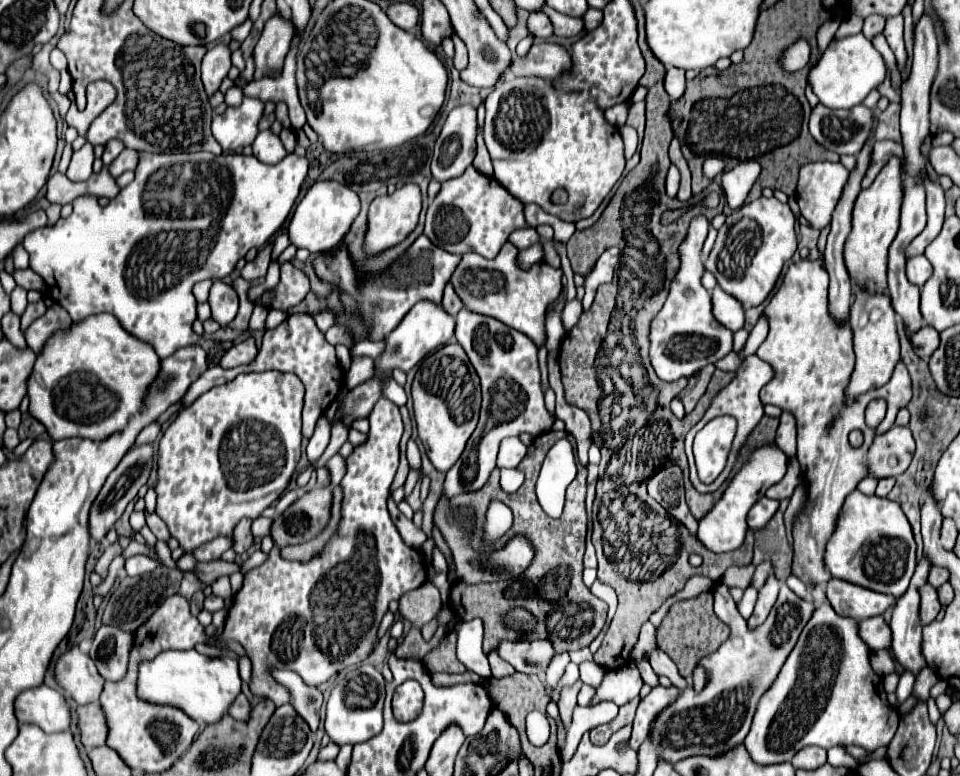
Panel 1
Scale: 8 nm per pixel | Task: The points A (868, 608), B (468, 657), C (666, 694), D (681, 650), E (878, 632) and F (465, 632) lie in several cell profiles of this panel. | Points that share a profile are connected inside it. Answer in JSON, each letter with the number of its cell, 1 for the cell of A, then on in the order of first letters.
{"A":1,"B":2,"C":3,"D":4,"E":5,"F":2}

